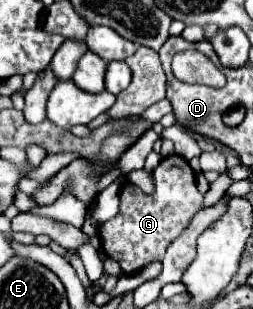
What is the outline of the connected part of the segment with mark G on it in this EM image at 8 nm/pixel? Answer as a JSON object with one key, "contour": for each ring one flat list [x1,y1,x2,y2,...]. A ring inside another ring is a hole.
{"contour":[[178,155,164,157,152,175,156,183,154,195,144,195,136,185,126,181,120,191,122,203,118,215,100,225,102,249,108,257,118,261,124,275,136,273,152,261,162,261,166,247,188,227,202,205,202,193,196,189,196,175,192,177,192,167,186,159]]}

